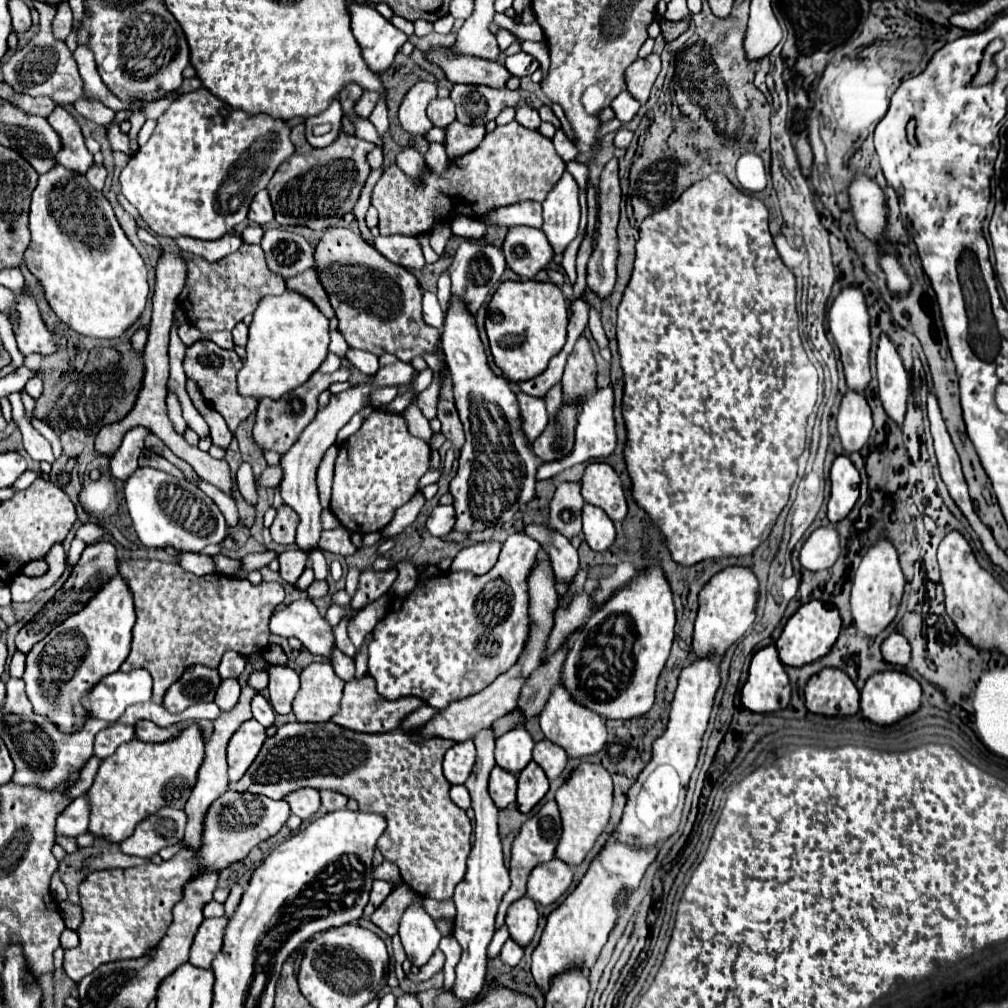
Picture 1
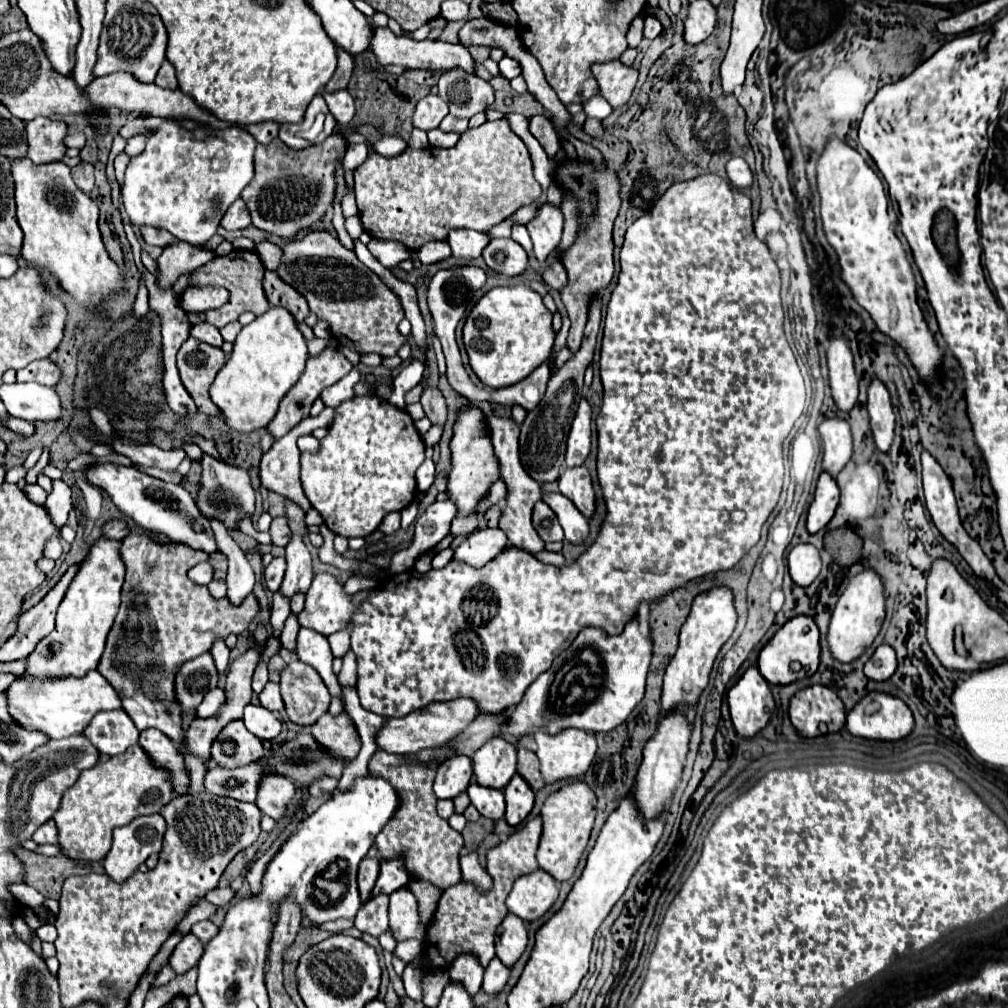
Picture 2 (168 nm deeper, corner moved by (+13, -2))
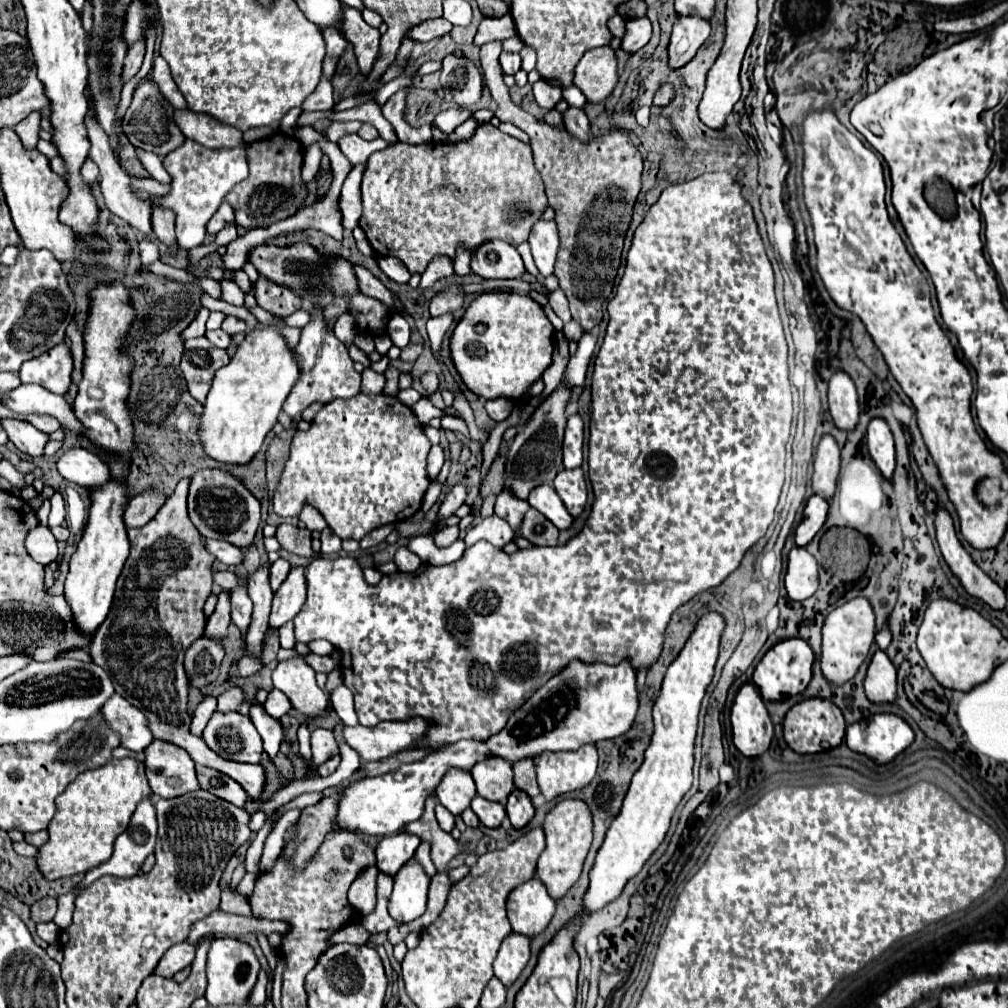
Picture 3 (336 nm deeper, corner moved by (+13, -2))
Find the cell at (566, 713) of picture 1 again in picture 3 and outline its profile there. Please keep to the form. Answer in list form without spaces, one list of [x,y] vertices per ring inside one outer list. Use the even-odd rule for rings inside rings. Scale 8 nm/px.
[[[587,743],[575,751],[545,751],[535,759],[535,765],[539,789],[549,801],[591,783],[597,771],[597,749]]]

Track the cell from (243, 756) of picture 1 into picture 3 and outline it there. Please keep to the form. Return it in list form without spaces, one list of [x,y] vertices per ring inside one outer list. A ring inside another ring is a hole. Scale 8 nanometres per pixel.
[[[215,711],[215,715],[211,717],[211,721],[207,723],[207,727],[203,731],[203,741],[217,755],[221,755],[223,759],[231,759],[231,761],[259,763],[261,755],[263,755],[261,737],[259,737],[257,729],[253,727],[253,723],[249,723],[249,717],[241,715],[241,713],[225,713],[225,715],[221,715],[219,711]]]

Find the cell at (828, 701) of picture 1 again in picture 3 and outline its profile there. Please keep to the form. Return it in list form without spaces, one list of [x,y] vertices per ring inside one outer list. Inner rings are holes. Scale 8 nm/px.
[[[821,697],[803,699],[797,705],[793,705],[787,711],[785,723],[783,723],[785,741],[797,753],[819,753],[829,747],[837,747],[845,737],[845,727],[847,727],[847,723],[843,719],[841,709],[837,709],[833,701],[821,699]]]

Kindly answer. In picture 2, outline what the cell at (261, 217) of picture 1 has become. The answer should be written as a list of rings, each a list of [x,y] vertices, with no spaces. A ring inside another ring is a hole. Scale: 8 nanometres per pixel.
[[[237,199],[229,211],[223,215],[221,219],[221,227],[225,227],[227,231],[237,231],[237,229],[245,229],[251,225],[251,217],[249,211],[245,209],[245,203],[241,199]]]

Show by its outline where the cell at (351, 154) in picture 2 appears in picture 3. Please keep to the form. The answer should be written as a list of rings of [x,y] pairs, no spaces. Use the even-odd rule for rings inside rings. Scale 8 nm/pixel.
[[[345,135],[339,141],[339,147],[343,151],[343,155],[349,159],[351,165],[359,165],[365,163],[365,159],[371,155],[371,151],[379,151],[389,147],[389,143],[385,143],[383,139],[373,139],[373,141],[365,141],[359,135]]]

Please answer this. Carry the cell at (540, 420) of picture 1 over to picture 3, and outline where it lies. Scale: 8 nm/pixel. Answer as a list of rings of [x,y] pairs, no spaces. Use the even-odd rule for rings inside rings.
[[[505,485],[503,491],[497,495],[497,501],[495,501],[495,515],[505,519],[511,529],[515,531],[515,535],[519,537],[521,533],[521,523],[523,523],[523,517],[525,513],[529,511],[529,501],[527,499],[519,499],[511,493],[511,489]]]

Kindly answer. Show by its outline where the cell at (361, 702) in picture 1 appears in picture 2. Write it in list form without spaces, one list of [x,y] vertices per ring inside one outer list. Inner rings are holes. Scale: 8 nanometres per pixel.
[[[325,713],[311,727],[311,735],[323,747],[323,751],[347,763],[357,757],[359,747],[361,747],[357,729],[353,729],[353,723],[349,723],[345,715],[331,717],[329,713]]]

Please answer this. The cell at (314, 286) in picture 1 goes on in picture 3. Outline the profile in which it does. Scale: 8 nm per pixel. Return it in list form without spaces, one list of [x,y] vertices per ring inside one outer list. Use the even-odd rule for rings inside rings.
[[[259,275],[255,283],[255,299],[259,307],[279,317],[289,317],[291,313],[301,309],[301,297],[297,293],[293,293],[291,289],[283,285],[269,281],[263,275]]]

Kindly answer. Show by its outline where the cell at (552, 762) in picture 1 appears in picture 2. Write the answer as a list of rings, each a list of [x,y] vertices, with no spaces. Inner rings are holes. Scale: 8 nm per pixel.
[[[523,747],[517,749],[517,755],[519,755],[517,773],[529,783],[529,787],[533,791],[543,789],[545,783],[543,783],[543,777],[539,773],[539,759],[537,759],[537,755],[533,751],[529,751],[529,749],[523,749]]]

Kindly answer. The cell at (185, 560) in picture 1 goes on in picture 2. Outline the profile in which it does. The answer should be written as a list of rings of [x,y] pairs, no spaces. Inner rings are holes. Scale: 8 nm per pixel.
[[[197,563],[197,565],[189,571],[189,579],[193,579],[193,581],[199,583],[199,585],[209,585],[211,579],[213,579],[213,573],[215,573],[213,565],[209,565],[209,563]]]

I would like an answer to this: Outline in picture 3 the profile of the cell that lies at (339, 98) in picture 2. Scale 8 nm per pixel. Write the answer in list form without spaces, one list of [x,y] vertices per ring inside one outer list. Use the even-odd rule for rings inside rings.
[[[321,79],[321,83],[313,91],[313,95],[309,95],[309,99],[305,99],[303,111],[331,111],[333,107],[335,107],[333,87],[327,79]]]

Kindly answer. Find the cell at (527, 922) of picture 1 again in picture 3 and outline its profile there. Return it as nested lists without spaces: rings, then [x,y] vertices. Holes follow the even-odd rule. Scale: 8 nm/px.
[[[509,933],[503,939],[497,959],[493,963],[495,977],[509,987],[509,983],[513,983],[521,975],[527,961],[529,961],[529,937],[521,933]]]

